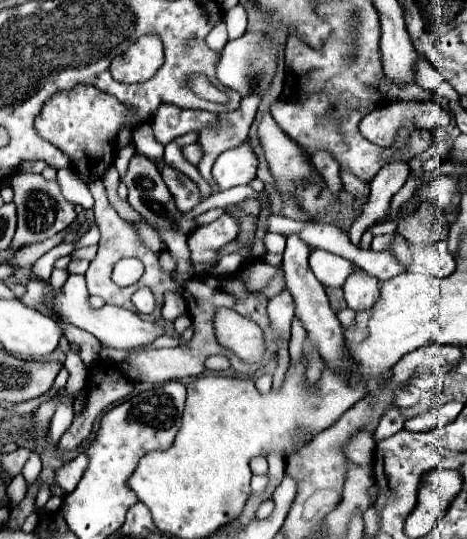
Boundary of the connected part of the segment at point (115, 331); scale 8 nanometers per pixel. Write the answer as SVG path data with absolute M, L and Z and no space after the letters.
M69 275L67 283L61 289L53 289L49 283L33 277L29 281L29 285L27 285L27 293L23 295L23 303L29 305L29 307L45 303L63 321L69 321L69 323L73 323L73 325L93 333L101 341L103 347L111 347L111 349L145 347L145 345L151 345L157 337L161 337L165 333L163 327L157 321L145 321L137 313L133 313L129 309L115 307L115 305L105 305L101 309L89 307L89 295L87 295L87 287L85 287L85 277L83 275Z

